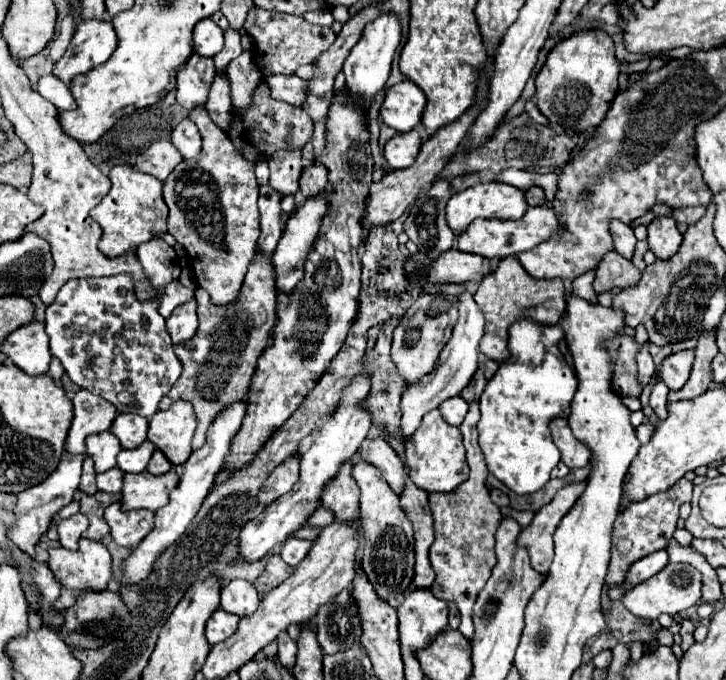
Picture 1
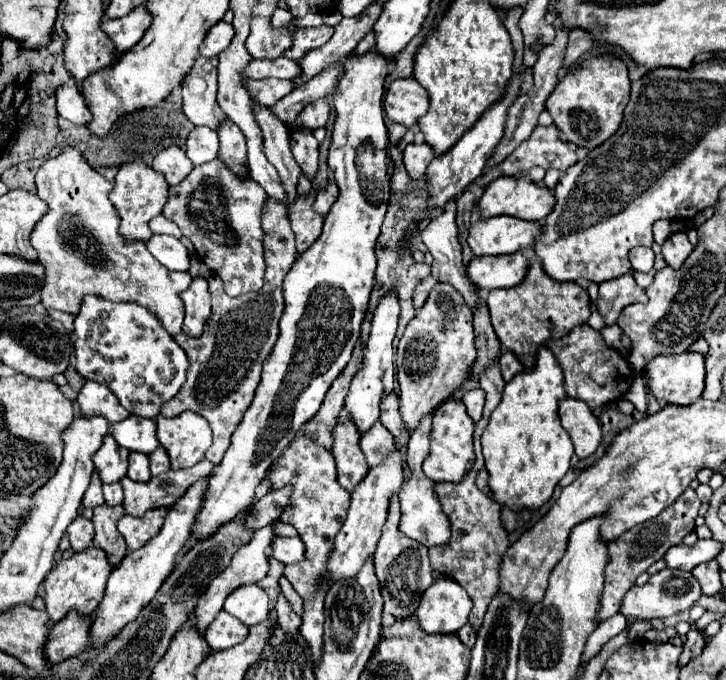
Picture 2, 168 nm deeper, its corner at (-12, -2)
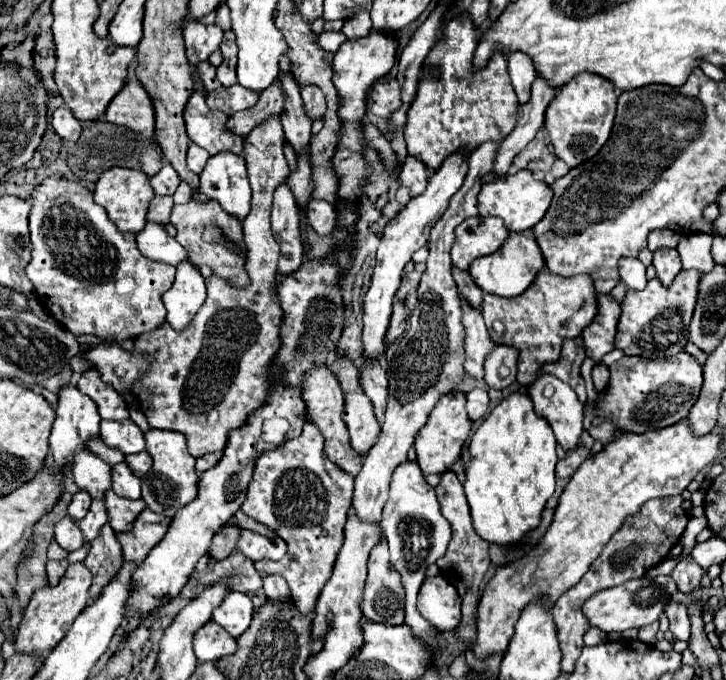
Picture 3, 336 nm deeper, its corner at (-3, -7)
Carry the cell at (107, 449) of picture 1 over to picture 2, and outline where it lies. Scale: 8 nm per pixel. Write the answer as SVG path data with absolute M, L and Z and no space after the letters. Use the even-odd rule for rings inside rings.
M108 434L100 450L96 452L96 456L92 456L94 470L100 474L100 480L102 482L120 482L126 476L128 454L130 452L126 448L120 448L116 440Z

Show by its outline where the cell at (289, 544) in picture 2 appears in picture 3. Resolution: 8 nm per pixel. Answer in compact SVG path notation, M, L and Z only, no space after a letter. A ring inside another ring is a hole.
M241 529L241 539L239 539L239 545L237 549L253 559L253 561L261 561L261 559L281 559L287 551L287 545L281 537L275 537L273 541L263 537L263 535L257 535L257 533L251 533L247 529Z

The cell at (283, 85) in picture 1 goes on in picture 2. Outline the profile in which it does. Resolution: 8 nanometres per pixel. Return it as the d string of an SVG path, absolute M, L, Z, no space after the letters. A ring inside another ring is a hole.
M264 78L264 80L248 80L248 84L244 84L244 88L248 88L248 94L252 96L254 102L264 104L264 106L272 106L276 104L282 96L286 96L288 92L294 90L290 80L278 80L278 78Z

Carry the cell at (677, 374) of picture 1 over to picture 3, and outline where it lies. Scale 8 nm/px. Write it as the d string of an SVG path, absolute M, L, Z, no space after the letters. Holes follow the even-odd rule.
M677 353L673 357L623 357L609 367L609 391L597 397L597 415L613 421L621 431L643 433L645 429L659 429L673 425L687 417L693 403L699 397L703 385L701 365L689 353Z

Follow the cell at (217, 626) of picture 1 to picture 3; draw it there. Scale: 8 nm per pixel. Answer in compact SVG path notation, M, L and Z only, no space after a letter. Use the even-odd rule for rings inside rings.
M209 621L195 635L193 647L199 661L217 661L225 655L235 653L237 643L221 625L217 625L215 621Z

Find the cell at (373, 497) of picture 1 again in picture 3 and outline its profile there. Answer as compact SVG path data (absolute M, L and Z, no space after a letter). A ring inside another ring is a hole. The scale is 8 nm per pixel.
M383 535L369 555L363 615L369 621L383 625L401 625L405 619L405 589L399 571L389 563L387 541Z

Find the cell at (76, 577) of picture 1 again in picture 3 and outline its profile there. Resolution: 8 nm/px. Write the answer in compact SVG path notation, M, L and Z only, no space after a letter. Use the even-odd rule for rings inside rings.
M79 561L79 563L71 563L67 567L65 575L61 577L61 581L55 587L45 585L43 589L35 591L25 609L19 631L17 631L17 639L15 639L17 653L43 655L43 653L51 651L67 635L67 629L71 629L75 617L87 607L89 587L91 587L91 571L83 565L83 561Z

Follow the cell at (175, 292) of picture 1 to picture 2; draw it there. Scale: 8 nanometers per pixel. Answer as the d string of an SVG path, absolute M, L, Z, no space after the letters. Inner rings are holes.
M68 146L60 156L50 158L40 166L36 174L36 192L38 198L48 204L48 212L38 220L32 232L32 246L36 248L38 260L46 270L42 286L42 304L46 310L54 308L76 316L86 294L94 294L112 302L134 302L152 310L160 324L172 336L176 336L178 332L182 332L184 320L184 304L178 294L190 286L192 276L188 272L172 272L164 268L146 250L142 240L124 240L124 236L120 236L120 218L116 216L116 208L112 208L112 202L108 198L112 186L112 182L108 182L102 174L90 168L90 164L82 158L80 150L74 146Z

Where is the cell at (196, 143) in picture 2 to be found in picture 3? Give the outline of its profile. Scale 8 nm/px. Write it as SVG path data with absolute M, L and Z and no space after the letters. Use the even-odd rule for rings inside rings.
M195 143L189 145L189 151L187 151L187 167L193 173L201 173L203 167L205 167L205 163L207 163L207 159L209 159L209 153L203 147L199 147Z

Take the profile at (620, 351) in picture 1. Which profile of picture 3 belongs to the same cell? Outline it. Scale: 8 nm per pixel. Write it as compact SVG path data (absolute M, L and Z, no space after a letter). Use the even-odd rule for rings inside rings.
M565 339L563 349L561 349L561 357L557 359L557 363L555 361L545 363L541 367L541 373L551 373L557 379L571 385L571 389L577 393L579 401L585 403L587 401L587 391L585 391L585 379L581 375L583 359L585 359L585 351L581 347L577 347L573 343L573 339Z

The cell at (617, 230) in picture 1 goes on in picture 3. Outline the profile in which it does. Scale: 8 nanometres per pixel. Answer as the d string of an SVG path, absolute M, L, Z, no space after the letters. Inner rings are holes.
M623 257L619 261L619 277L629 289L643 289L647 285L645 265L635 257Z

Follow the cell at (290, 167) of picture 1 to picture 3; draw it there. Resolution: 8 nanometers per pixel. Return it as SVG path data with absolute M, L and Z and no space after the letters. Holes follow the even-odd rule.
M281 71L279 73L281 83L283 83L283 91L285 91L285 107L281 113L281 121L283 121L283 129L285 129L285 141L293 147L295 153L303 153L309 147L309 139L311 139L311 119L303 113L303 103L301 103L301 95L299 95L299 85L295 83L293 75L289 71Z

